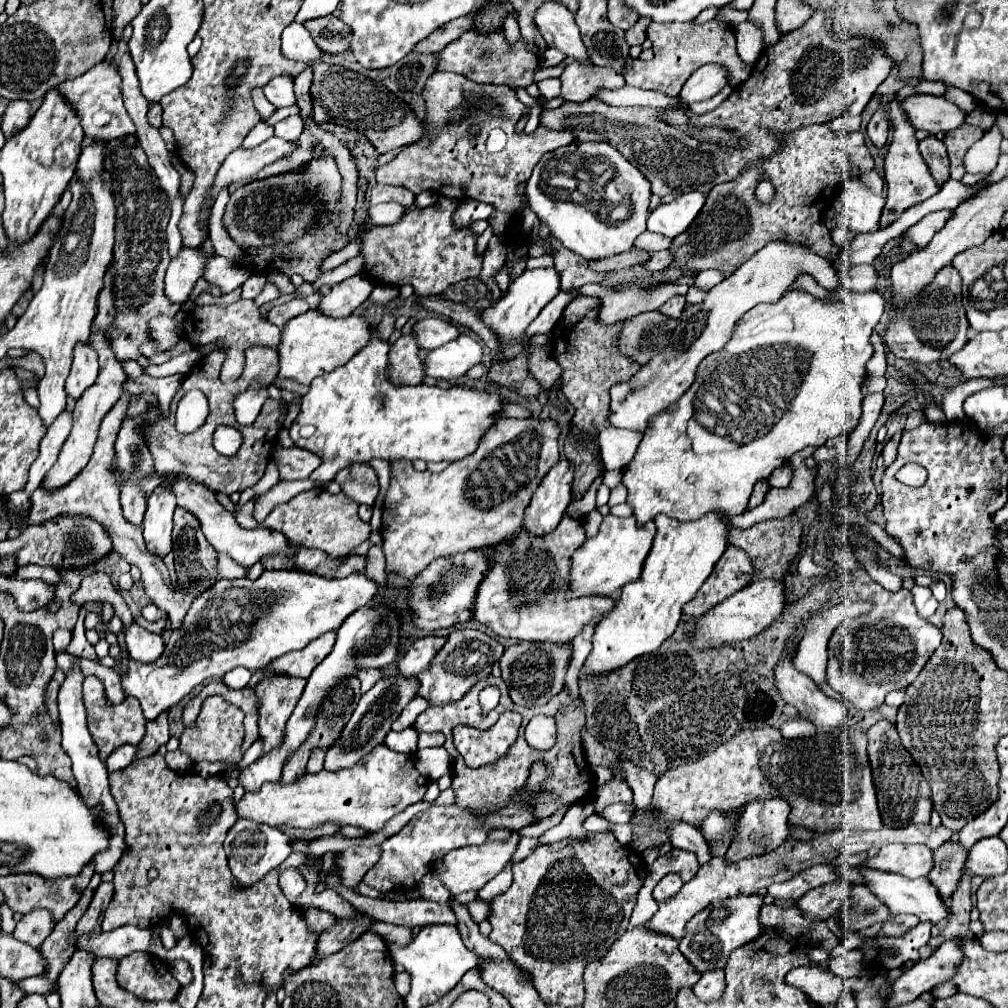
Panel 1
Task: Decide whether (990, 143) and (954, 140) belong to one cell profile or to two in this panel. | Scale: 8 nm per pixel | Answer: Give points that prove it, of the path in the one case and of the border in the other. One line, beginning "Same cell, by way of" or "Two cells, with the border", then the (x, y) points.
Two cells, with the border (966, 173), (964, 157), (967, 155), (968, 149), (976, 141), (979, 141), (985, 132)

